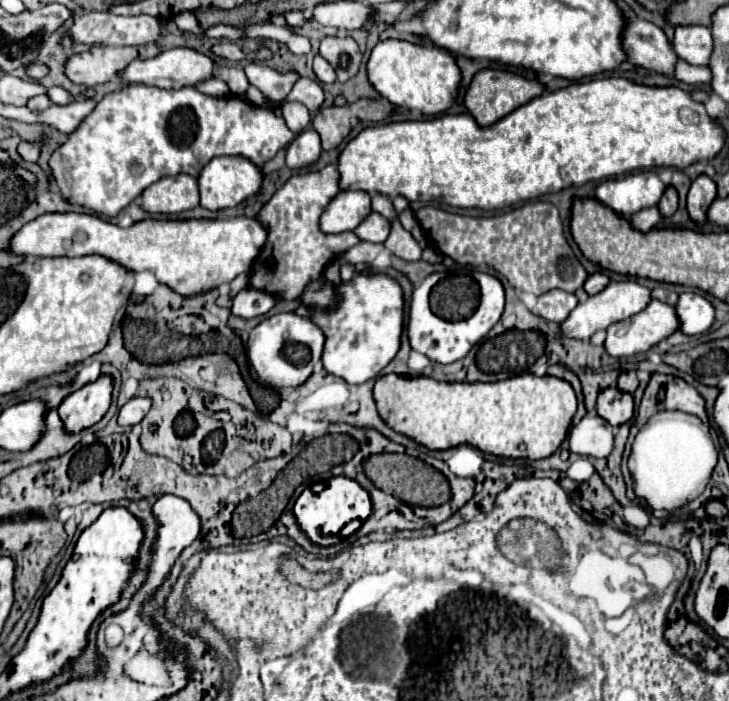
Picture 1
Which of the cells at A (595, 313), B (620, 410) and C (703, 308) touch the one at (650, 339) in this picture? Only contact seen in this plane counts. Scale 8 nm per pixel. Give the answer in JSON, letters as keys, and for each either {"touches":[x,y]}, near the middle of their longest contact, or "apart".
{"A":{"touches":[631,315]},"B":"apart","C":{"touches":[677,316]}}

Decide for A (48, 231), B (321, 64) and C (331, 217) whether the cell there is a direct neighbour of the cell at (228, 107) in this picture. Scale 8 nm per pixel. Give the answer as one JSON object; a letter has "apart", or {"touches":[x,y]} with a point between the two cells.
{"A":{"touches":[100,216]},"B":"apart","C":"apart"}

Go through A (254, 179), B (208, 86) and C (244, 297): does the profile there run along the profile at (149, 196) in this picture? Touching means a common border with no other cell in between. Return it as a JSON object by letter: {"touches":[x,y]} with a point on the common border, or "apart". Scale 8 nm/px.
{"A":{"touches":[198,191]},"B":"apart","C":"apart"}

